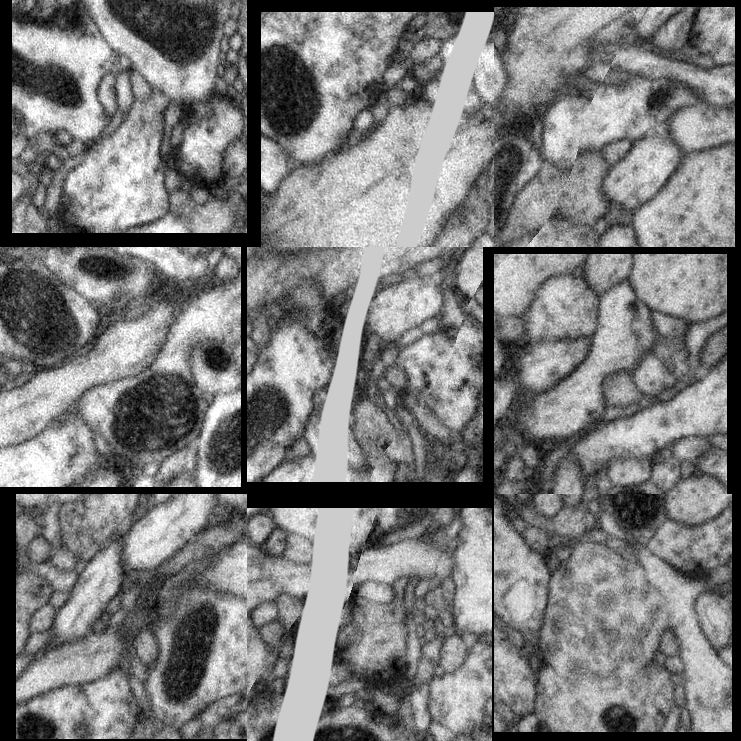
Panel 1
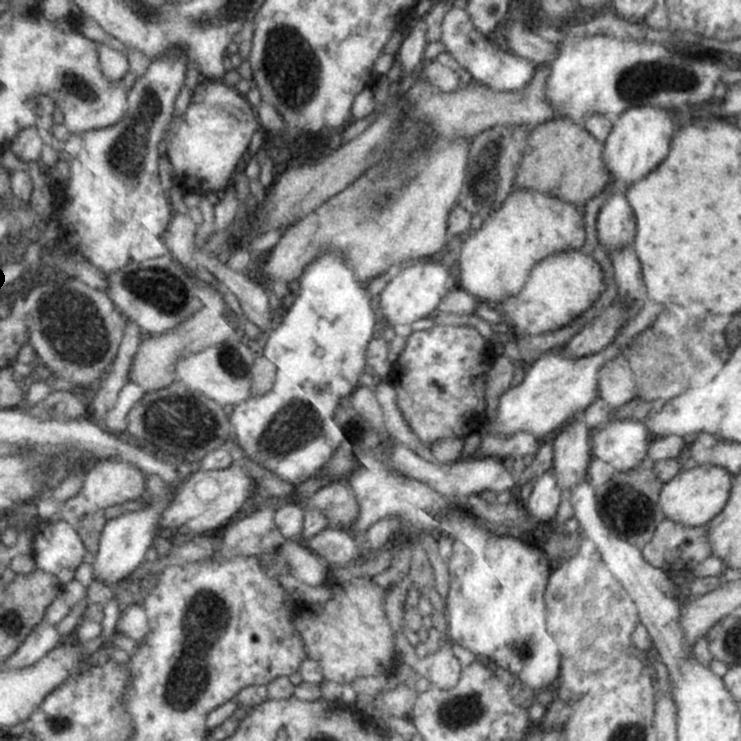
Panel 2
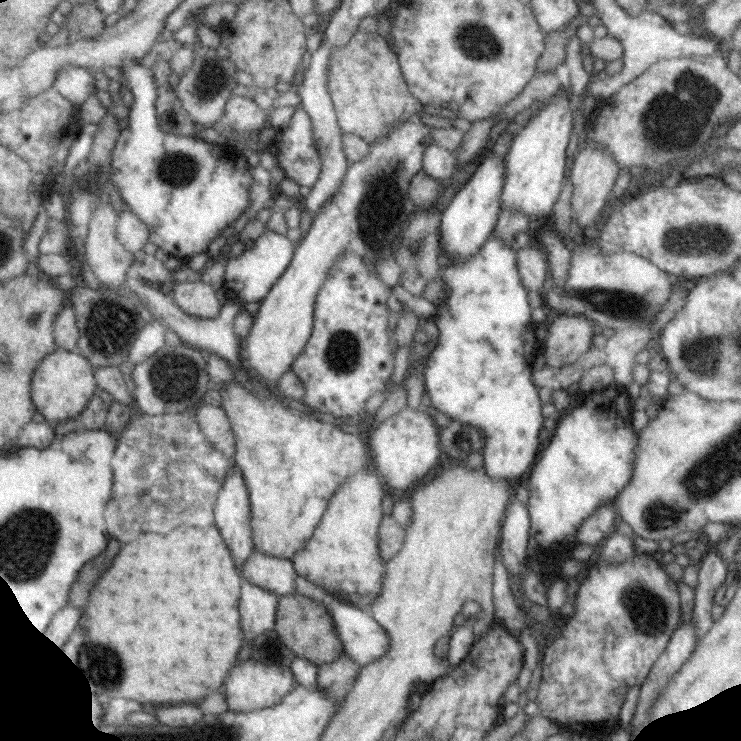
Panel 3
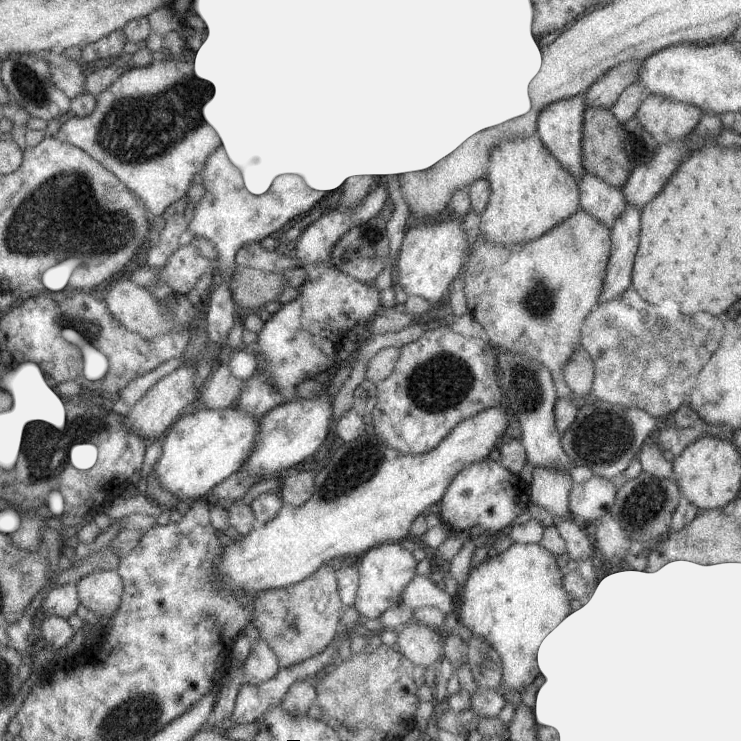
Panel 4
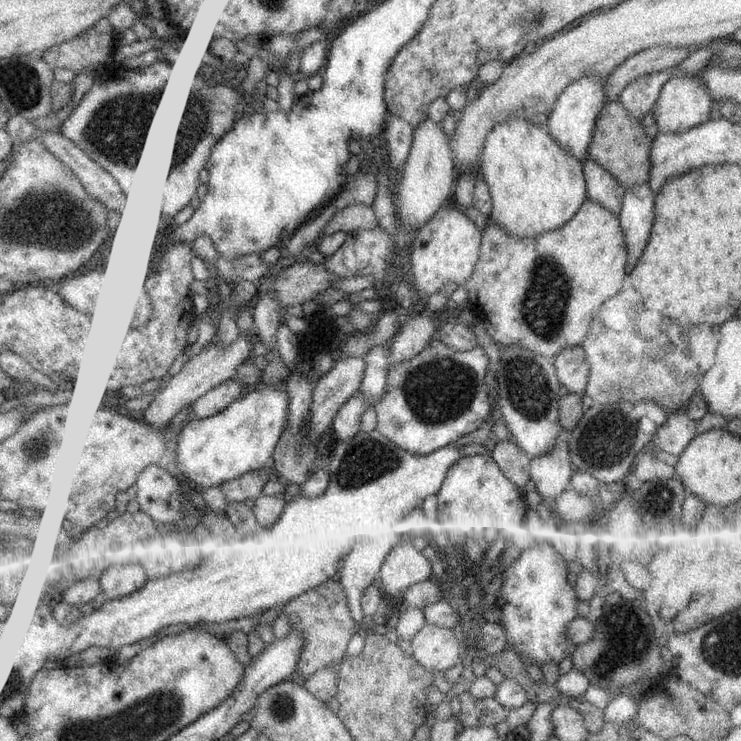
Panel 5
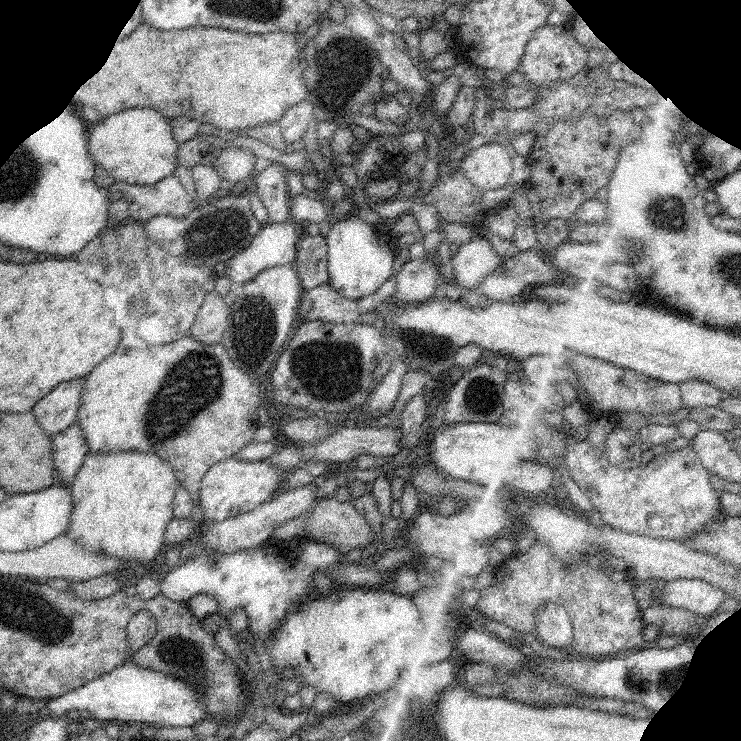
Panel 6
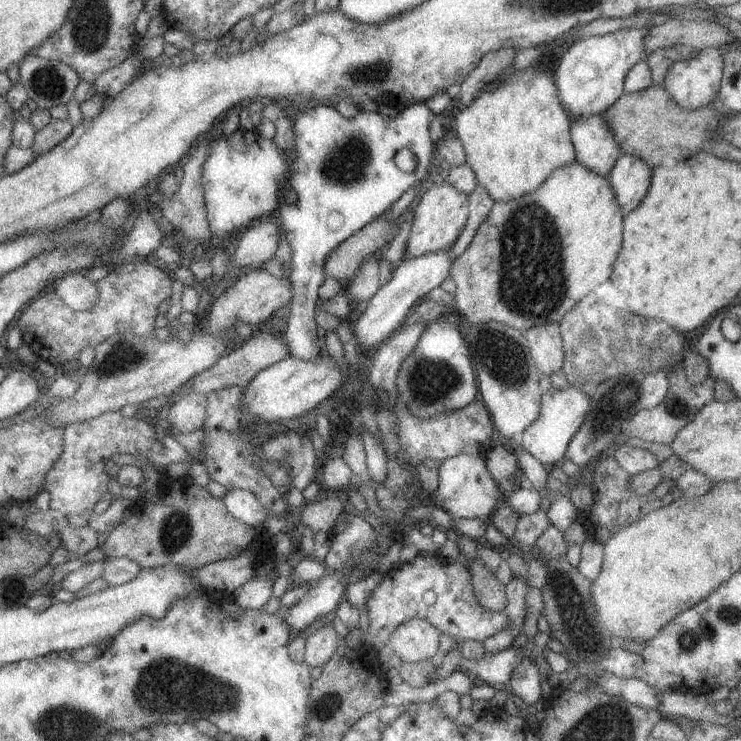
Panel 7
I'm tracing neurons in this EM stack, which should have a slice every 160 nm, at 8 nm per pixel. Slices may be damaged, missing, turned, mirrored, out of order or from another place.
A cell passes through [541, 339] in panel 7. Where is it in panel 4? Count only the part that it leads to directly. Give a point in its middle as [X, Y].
[578, 372]

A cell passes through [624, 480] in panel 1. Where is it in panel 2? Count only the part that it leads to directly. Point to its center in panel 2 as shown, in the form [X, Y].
[623, 443]

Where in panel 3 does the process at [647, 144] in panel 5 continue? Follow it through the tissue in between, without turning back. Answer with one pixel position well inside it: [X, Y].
[303, 624]

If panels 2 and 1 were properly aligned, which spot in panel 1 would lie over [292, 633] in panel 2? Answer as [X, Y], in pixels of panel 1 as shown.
[256, 652]

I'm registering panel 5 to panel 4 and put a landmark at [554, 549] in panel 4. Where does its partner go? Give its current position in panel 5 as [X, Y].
[571, 550]

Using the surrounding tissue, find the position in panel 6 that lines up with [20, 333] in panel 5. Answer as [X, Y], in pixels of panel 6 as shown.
[620, 624]

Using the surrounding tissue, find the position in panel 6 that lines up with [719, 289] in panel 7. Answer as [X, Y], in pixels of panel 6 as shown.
[39, 276]

